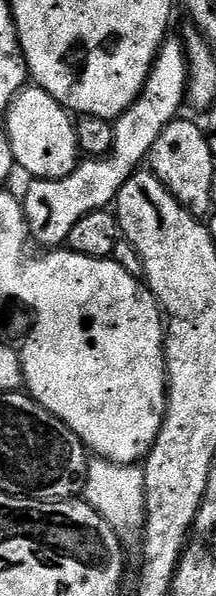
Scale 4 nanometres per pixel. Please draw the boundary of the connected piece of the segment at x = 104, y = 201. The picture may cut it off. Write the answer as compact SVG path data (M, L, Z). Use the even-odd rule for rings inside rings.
M165 39L161 44L140 97L115 120L111 153L103 158L81 159L66 178L33 179L32 185L22 192L28 228L37 245L48 250L67 245L70 230L74 230L76 223L82 222L86 214L115 205L122 186L147 161L148 151L154 142L158 142L158 134L181 115L180 107L185 107L188 95L188 57L185 45L172 39Z

